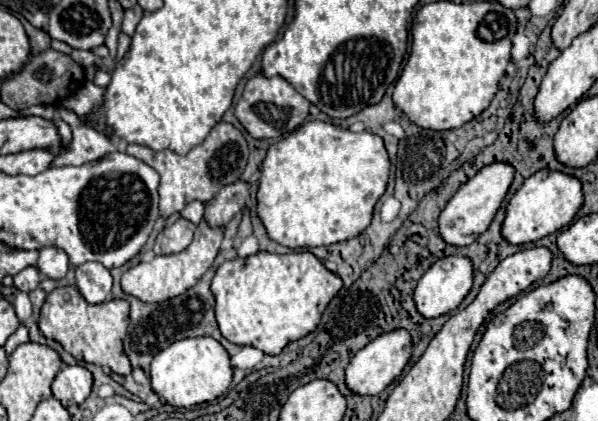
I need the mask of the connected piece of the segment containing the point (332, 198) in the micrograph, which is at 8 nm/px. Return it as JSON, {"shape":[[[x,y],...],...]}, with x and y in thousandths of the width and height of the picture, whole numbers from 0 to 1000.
{"shape":[[[510,290],[468,337],[448,352],[448,366],[435,394],[428,494],[431,518],[441,532],[452,570],[495,589],[552,584],[595,565],[622,523],[622,499],[632,470],[642,461],[652,413],[652,380],[635,323],[619,314],[585,314],[548,290]]]}

